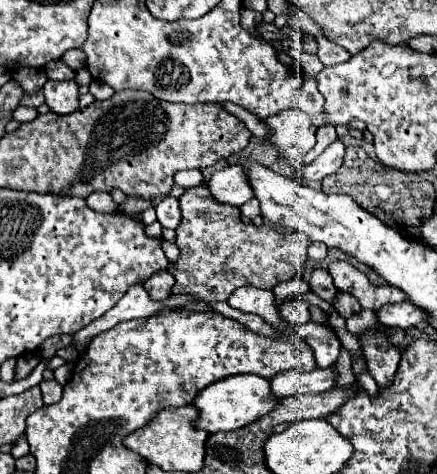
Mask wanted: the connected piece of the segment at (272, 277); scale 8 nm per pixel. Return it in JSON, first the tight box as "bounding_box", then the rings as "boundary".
{"bounding_box":[169,185,309,301],"boundary":[[[207,185],[187,189],[179,197],[179,207],[181,207],[181,223],[175,229],[175,233],[181,257],[175,265],[169,265],[169,273],[175,275],[177,279],[173,293],[189,293],[201,301],[227,301],[229,295],[241,285],[271,289],[279,281],[297,277],[299,269],[303,271],[307,265],[307,247],[309,247],[307,235],[299,231],[289,233],[271,225],[261,225],[261,227],[255,227],[253,223],[245,225],[241,221],[241,211],[227,203],[215,203],[207,191]]]}

